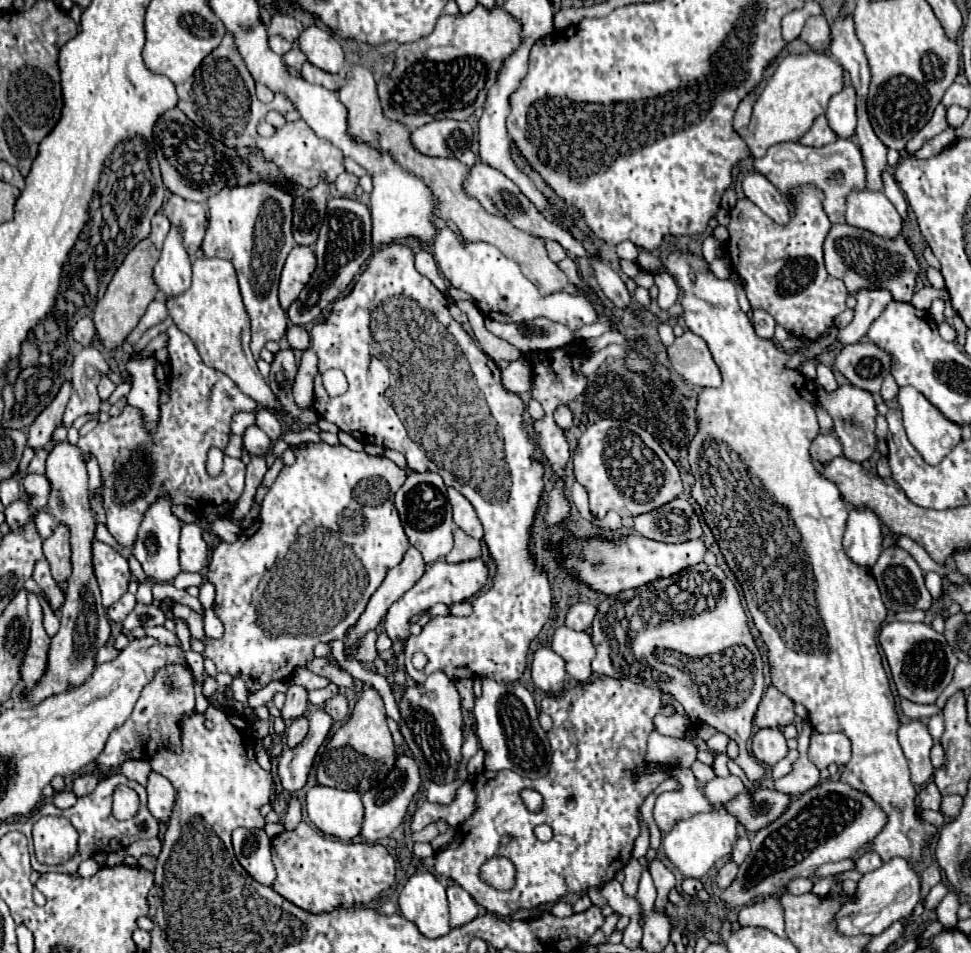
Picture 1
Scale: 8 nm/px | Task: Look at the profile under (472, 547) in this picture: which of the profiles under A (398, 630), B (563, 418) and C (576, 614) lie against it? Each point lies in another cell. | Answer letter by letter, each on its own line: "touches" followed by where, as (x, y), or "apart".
A: touches (461, 561)
B: apart
C: apart

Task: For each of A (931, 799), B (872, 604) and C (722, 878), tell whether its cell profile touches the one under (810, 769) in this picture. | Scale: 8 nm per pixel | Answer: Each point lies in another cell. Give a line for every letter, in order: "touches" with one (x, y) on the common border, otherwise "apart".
A: apart
B: touches (810, 724)
C: apart

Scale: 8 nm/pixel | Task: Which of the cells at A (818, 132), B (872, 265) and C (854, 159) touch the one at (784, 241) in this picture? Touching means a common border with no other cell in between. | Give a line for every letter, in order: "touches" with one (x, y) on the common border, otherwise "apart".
A: apart
B: touches (823, 257)
C: touches (821, 201)

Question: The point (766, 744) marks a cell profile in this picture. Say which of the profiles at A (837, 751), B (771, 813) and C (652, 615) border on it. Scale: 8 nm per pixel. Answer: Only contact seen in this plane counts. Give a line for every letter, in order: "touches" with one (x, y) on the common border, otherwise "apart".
A: apart
B: apart
C: touches (758, 760)

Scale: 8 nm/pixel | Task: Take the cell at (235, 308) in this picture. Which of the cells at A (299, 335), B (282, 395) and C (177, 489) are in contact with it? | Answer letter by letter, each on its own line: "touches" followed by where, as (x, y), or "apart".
A: apart
B: touches (278, 400)
C: touches (196, 348)

